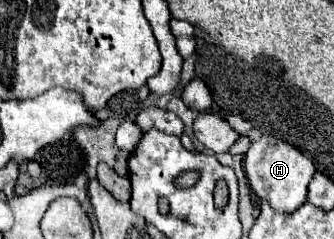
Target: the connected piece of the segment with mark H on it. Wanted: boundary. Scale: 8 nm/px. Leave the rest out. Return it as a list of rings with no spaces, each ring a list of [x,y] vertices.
[[[260,136],[250,142],[250,148],[244,156],[244,172],[250,190],[258,200],[266,200],[278,212],[292,212],[306,202],[308,182],[312,180],[316,168],[312,160],[298,152],[294,146],[274,136]]]

